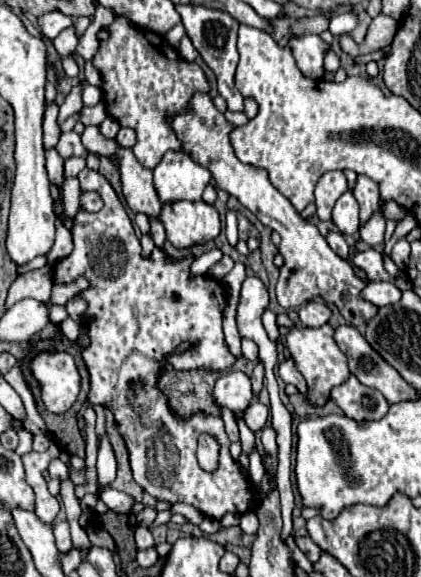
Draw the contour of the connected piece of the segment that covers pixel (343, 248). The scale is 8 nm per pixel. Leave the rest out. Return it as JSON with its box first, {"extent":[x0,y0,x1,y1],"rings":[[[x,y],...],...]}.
{"extent":[325,231,349,259],"rings":[[[329,231],[327,235],[325,235],[325,239],[327,239],[327,243],[329,243],[329,247],[339,255],[339,257],[343,257],[343,259],[347,259],[347,251],[349,251],[349,245],[345,243],[345,239],[343,239],[343,235],[339,235],[339,233],[335,233],[335,231]]]}

